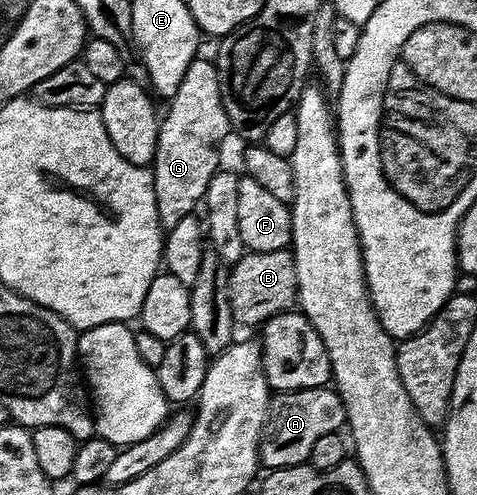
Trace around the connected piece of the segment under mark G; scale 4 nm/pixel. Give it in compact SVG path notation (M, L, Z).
M195 59L184 71L184 79L180 83L180 91L176 91L174 97L169 98L166 109L166 117L161 118L158 126L158 142L156 143L156 155L152 162L154 174L154 190L156 191L156 211L163 230L176 227L180 219L191 216L194 208L203 204L208 183L212 183L212 175L220 168L218 162L218 148L226 136L231 136L230 120L224 111L222 92L220 91L220 79L218 67L213 60L202 61Z

